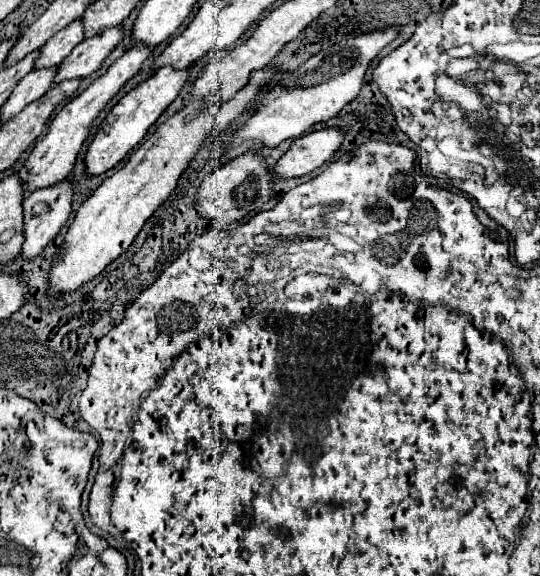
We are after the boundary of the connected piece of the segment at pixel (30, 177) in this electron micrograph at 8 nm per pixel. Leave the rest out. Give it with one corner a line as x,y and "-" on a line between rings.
137,44
137,48
129,48
119,60
115,60
111,64
111,68
97,78
83,94
79,94
75,100
71,100
69,104
63,106
63,110
55,116
55,120
49,126
49,134
33,148
33,152
29,154
25,166
19,170
21,180
27,184
27,192
33,192
35,188
43,188
49,184
55,184
63,178
67,178
77,162
77,156
83,148
83,142
87,140
91,126
95,122
95,118
101,114
101,110
107,106
107,102
133,78
139,74
143,62
153,54
155,46
149,44

